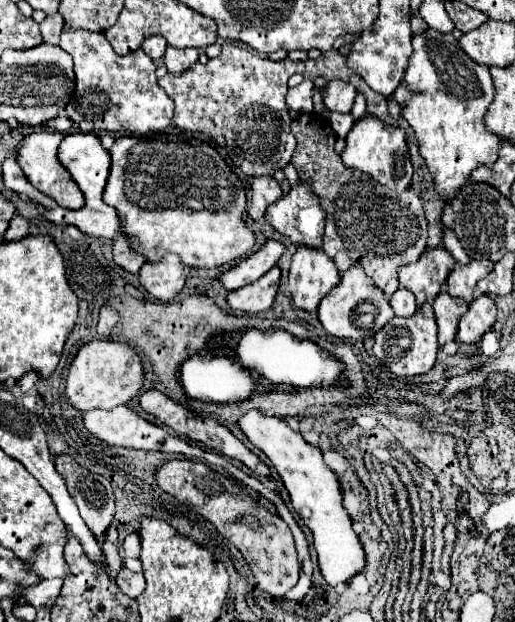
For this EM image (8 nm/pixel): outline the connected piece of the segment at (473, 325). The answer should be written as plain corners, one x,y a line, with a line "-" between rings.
479,294
471,304
467,314
459,320
457,338
465,344
479,342
481,336
495,324
497,308
489,294

